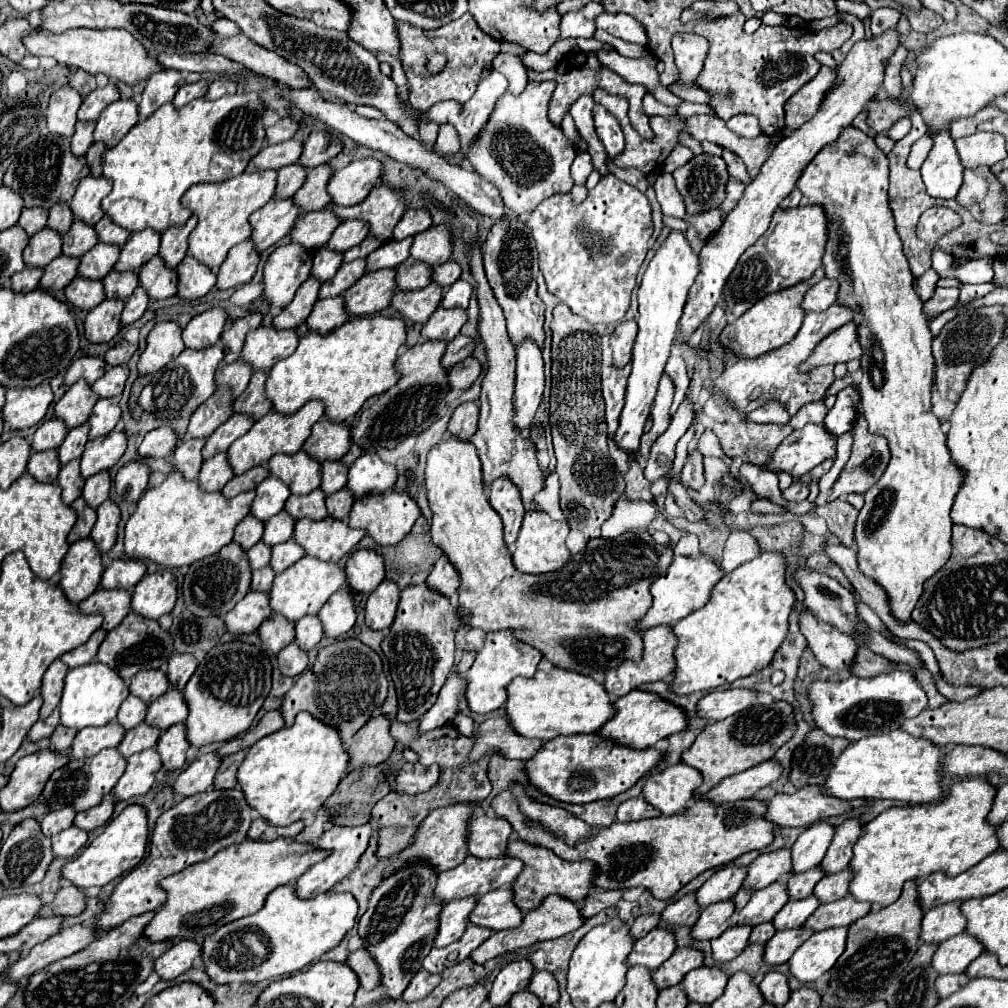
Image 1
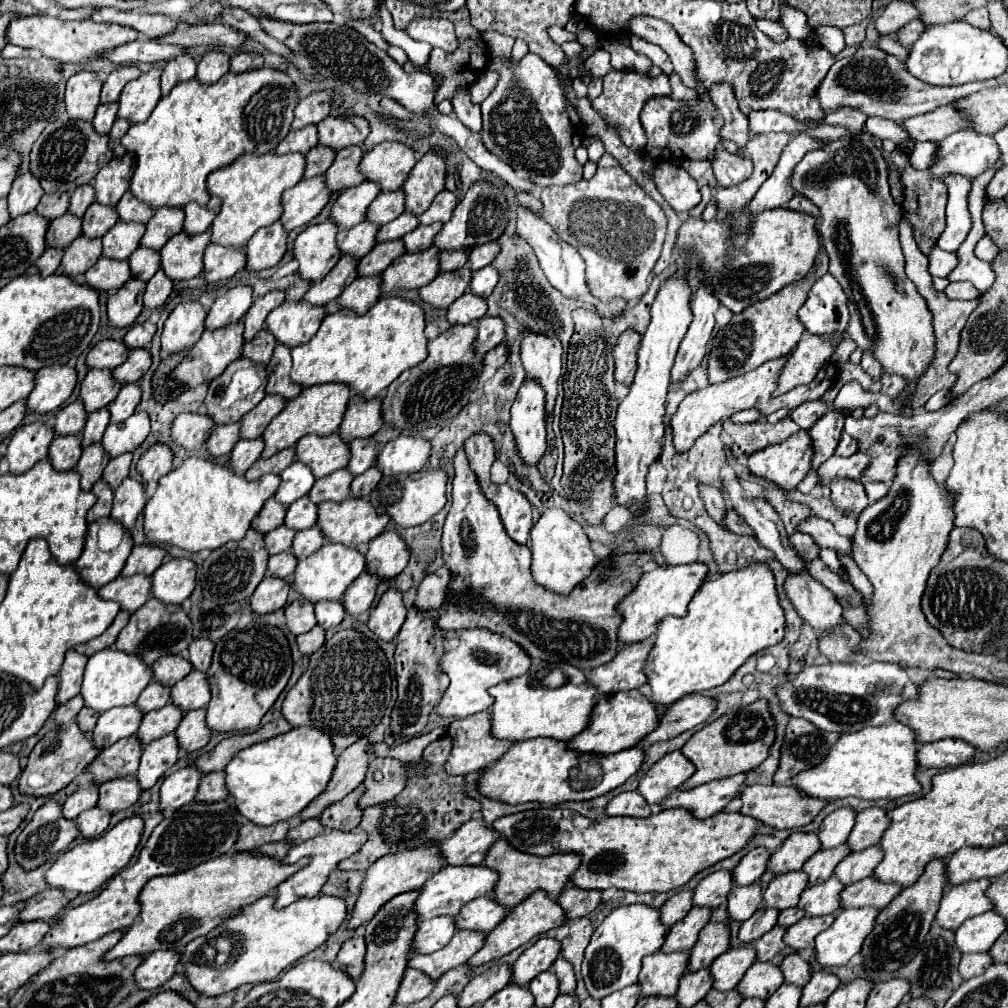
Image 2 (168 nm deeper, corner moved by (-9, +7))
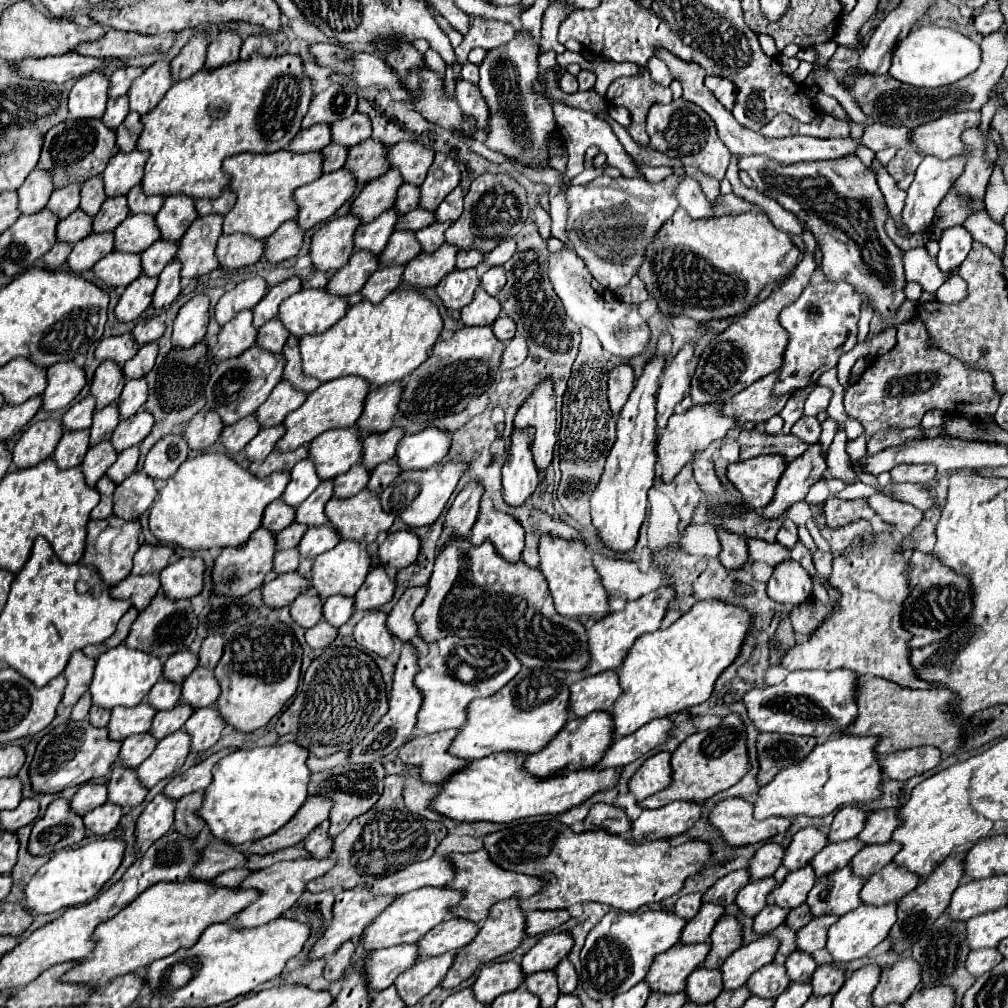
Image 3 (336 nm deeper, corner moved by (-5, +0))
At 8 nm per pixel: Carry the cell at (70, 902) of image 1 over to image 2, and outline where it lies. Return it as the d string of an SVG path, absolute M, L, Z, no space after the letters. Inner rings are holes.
M46 889L38 895L32 895L24 901L18 921L52 921L58 913L64 911L68 899L60 889Z

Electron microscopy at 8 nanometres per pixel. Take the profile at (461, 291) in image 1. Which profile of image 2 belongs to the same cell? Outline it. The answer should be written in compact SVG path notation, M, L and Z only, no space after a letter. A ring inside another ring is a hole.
M488 265L488 267L474 273L472 283L470 283L470 291L480 297L488 297L494 291L494 287L498 285L498 279L500 279L498 271L492 265Z

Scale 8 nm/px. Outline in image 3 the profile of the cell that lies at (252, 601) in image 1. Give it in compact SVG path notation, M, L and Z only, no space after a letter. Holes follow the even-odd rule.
M288 572L276 576L272 582L266 582L262 586L262 602L268 608L290 606L296 600L296 596L306 588L308 588L308 580L304 580L298 572Z

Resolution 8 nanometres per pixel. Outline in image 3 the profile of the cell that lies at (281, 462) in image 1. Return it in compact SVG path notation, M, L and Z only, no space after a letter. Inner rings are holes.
M356 428L328 430L320 436L316 436L308 446L308 458L314 462L316 474L320 480L332 480L338 474L348 472L354 464L360 462L360 438L356 436Z

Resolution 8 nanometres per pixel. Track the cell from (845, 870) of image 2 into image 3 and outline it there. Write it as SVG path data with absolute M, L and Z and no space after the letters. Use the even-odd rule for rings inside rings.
M886 842L886 844L872 844L864 846L850 862L850 868L860 878L870 878L872 874L880 872L900 850L900 844Z

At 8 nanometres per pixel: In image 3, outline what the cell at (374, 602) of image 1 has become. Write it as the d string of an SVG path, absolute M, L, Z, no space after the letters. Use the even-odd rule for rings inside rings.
M372 610L354 628L354 640L362 644L368 652L378 656L390 656L394 650L394 636L386 626L388 614L382 610Z

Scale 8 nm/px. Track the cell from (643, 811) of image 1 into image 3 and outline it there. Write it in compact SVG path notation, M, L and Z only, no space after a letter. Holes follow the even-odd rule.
M596 804L590 808L588 818L584 820L586 830L606 830L612 834L628 834L632 830L632 820L624 808L614 804Z

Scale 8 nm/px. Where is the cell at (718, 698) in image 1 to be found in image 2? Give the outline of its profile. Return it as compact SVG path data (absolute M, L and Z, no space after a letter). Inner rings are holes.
M702 695L682 697L680 701L672 703L668 711L662 713L662 717L658 719L658 727L652 733L648 733L638 743L638 747L678 737L680 733L704 723L712 715L714 707L716 707L716 701L710 697L702 697Z

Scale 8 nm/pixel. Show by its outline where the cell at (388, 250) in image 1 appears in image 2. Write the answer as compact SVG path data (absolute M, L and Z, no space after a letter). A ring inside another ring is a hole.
M432 223L432 225L420 225L416 227L412 233L406 233L402 239L406 243L406 251L414 253L414 251L424 251L428 247L434 245L434 237L436 233L442 229L444 223Z

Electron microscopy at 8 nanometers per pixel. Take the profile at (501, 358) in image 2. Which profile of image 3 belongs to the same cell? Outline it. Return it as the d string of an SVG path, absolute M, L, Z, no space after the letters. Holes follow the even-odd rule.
M514 336L504 352L502 352L502 368L516 368L524 362L528 350L526 350L526 344L524 344L524 338L522 336Z

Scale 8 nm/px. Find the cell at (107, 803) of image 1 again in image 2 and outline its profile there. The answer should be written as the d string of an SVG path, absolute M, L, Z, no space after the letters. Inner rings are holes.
M118 777L116 781L106 781L104 785L100 785L100 799L98 799L98 807L100 809L110 809L120 811L120 809L128 809L132 807L142 795L142 789L136 781L136 777Z

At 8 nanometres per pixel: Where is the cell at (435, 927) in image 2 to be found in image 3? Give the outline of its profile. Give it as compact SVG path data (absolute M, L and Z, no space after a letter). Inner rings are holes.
M418 942L412 944L400 944L400 946L392 946L392 948L382 948L380 952L372 952L366 958L366 976L368 976L368 984L372 992L380 992L384 988L388 988L398 974L406 972L410 966L414 966L416 962L420 962L420 954L416 948Z

